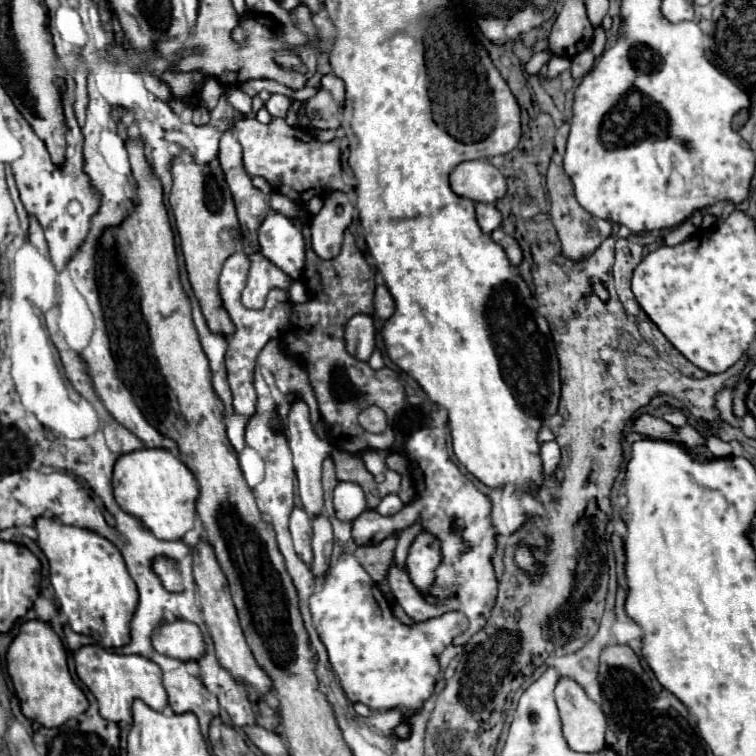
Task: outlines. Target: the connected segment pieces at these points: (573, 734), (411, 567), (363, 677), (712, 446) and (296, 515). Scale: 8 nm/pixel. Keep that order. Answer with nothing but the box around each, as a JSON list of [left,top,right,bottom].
[[554,678,606,754],[406,530,442,604],[310,552,468,716],[706,438,732,458],[290,508,312,562]]

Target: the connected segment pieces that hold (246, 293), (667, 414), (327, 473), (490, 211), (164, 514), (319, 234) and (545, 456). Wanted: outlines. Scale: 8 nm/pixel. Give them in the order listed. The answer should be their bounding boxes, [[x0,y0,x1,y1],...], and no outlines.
[[241,252,294,308],[662,408,686,426],[322,456,338,516],[476,204,502,234],[114,448,198,540],[312,192,354,260],[540,440,560,476]]

